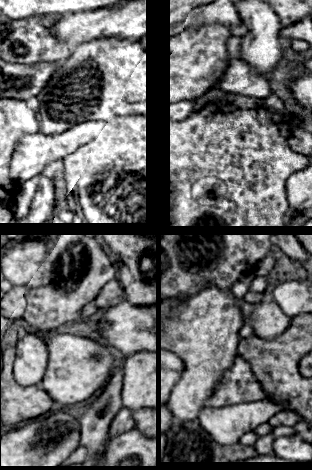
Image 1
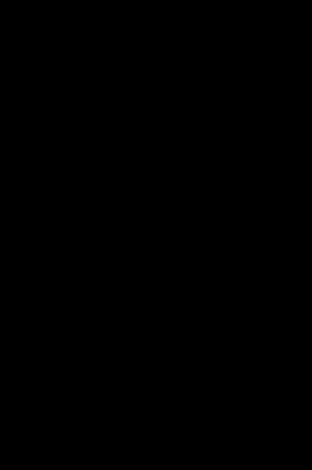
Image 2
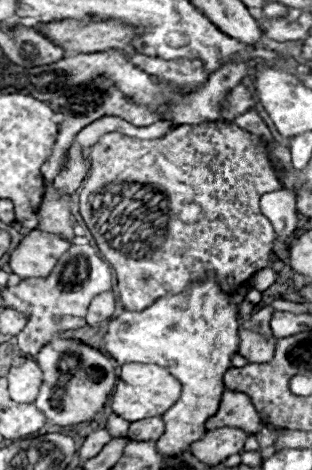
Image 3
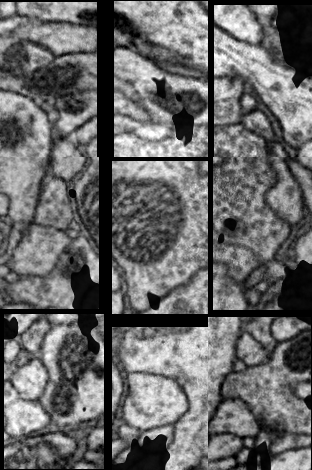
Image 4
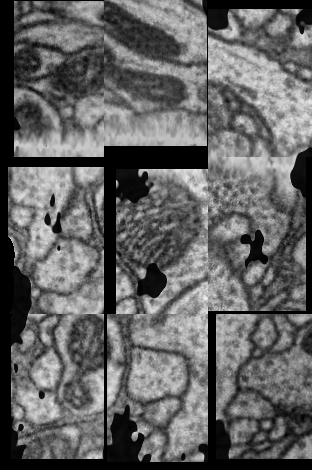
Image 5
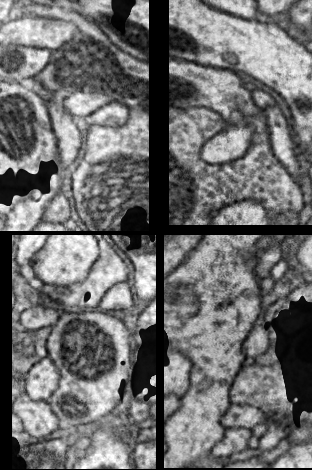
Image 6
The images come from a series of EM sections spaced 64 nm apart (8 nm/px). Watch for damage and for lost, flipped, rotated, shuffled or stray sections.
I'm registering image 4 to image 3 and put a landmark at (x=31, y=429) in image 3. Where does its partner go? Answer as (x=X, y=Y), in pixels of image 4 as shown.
(x=34, y=427)

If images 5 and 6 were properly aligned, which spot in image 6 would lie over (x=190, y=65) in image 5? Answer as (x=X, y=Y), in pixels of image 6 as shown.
(x=211, y=66)

